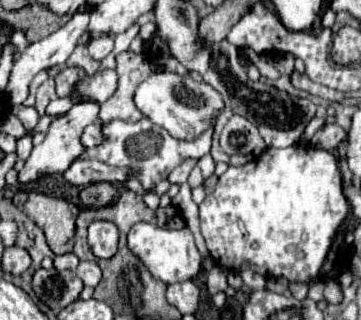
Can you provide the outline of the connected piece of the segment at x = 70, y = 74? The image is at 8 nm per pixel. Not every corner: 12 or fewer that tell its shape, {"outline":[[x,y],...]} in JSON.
{"outline":[[78,66],[62,68],[56,80],[56,94],[64,98],[78,80],[86,76]]}

